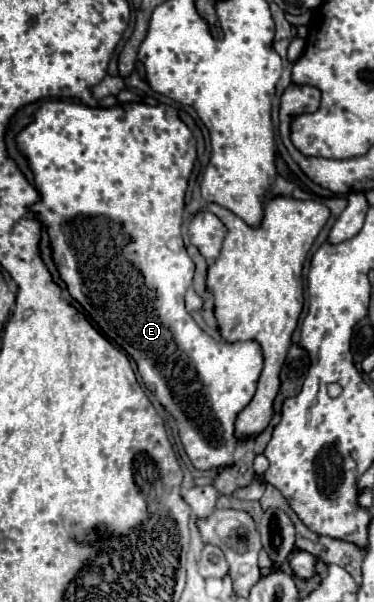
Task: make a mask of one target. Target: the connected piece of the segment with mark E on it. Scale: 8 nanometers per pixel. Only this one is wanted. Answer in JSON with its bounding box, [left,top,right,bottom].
[17,101,263,471]

